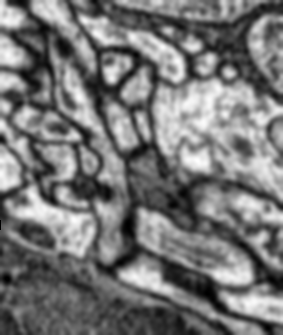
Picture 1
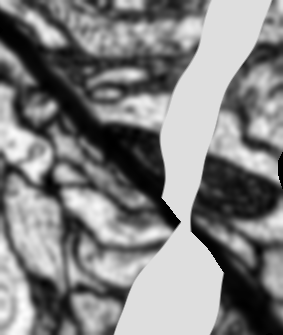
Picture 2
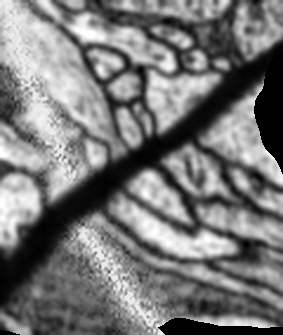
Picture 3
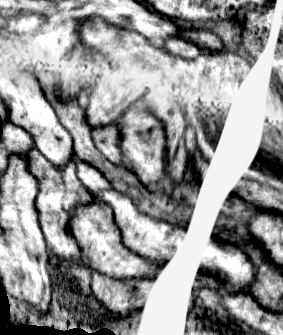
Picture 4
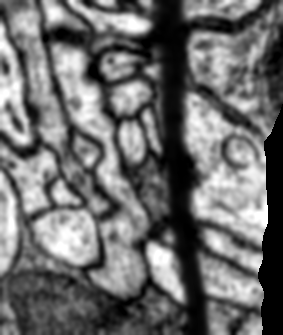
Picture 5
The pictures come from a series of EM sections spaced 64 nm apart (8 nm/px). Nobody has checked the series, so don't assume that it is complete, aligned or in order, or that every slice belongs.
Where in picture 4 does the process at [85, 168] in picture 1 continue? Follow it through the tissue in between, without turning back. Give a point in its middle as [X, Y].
[106, 139]

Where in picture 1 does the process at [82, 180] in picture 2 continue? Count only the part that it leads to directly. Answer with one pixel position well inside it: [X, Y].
[63, 195]

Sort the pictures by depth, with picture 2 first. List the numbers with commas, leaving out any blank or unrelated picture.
2, 4, 5, 3, 1

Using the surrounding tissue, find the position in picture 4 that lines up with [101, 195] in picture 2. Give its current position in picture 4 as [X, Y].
[124, 198]

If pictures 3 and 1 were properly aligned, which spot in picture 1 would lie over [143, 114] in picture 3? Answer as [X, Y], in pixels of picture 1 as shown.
[145, 131]

